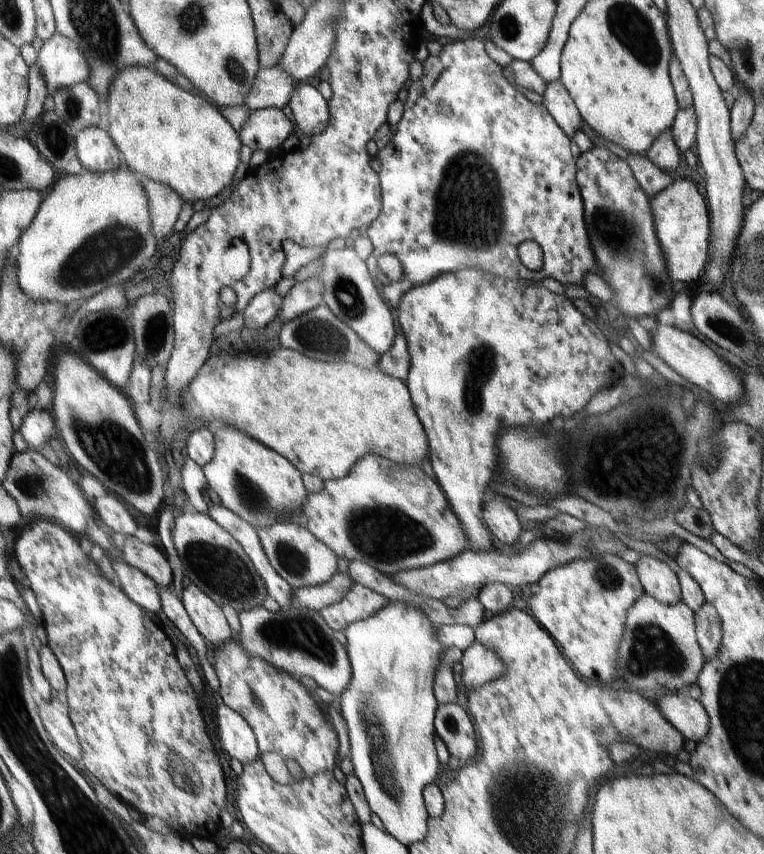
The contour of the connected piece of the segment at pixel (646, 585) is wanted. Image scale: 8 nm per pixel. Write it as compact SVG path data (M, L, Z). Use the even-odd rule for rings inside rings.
M642 554L634 566L644 594L668 605L673 605L681 600L678 578L666 562Z

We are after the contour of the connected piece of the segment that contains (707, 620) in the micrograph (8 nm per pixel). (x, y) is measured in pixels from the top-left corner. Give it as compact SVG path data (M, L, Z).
M702 604L695 613L695 634L703 660L709 662L718 654L721 644L721 621L712 604Z

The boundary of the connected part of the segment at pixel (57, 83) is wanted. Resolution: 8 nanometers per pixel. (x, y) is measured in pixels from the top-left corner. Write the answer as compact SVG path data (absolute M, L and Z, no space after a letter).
M58 32L44 41L35 64L48 93L56 93L89 80L89 67L85 57L71 41Z

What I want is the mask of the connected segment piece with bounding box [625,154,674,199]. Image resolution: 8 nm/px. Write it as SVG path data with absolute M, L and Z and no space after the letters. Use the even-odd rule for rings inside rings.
M629 154L628 159L625 160L628 167L632 170L636 181L644 190L644 193L652 199L656 194L671 186L674 180L668 173L659 170L647 157L644 155Z

